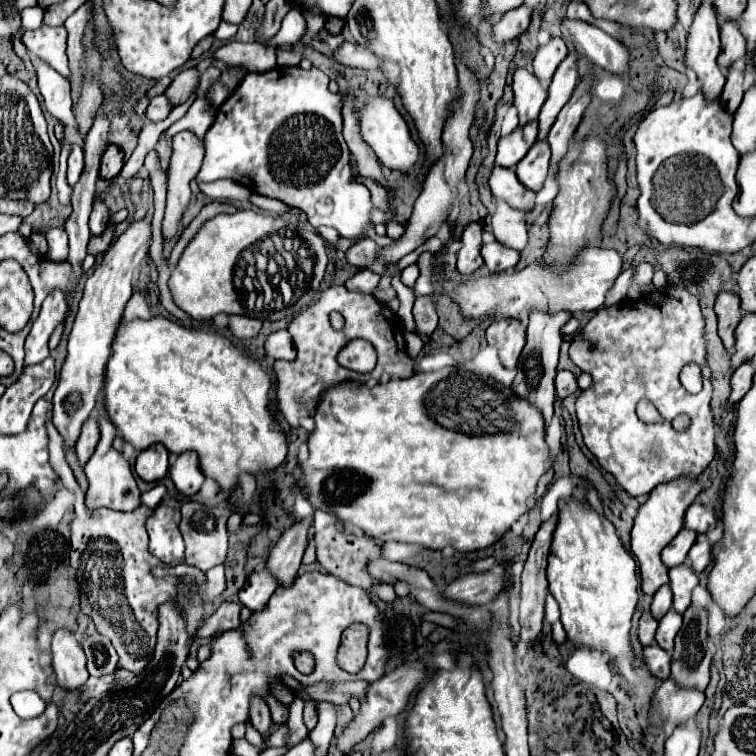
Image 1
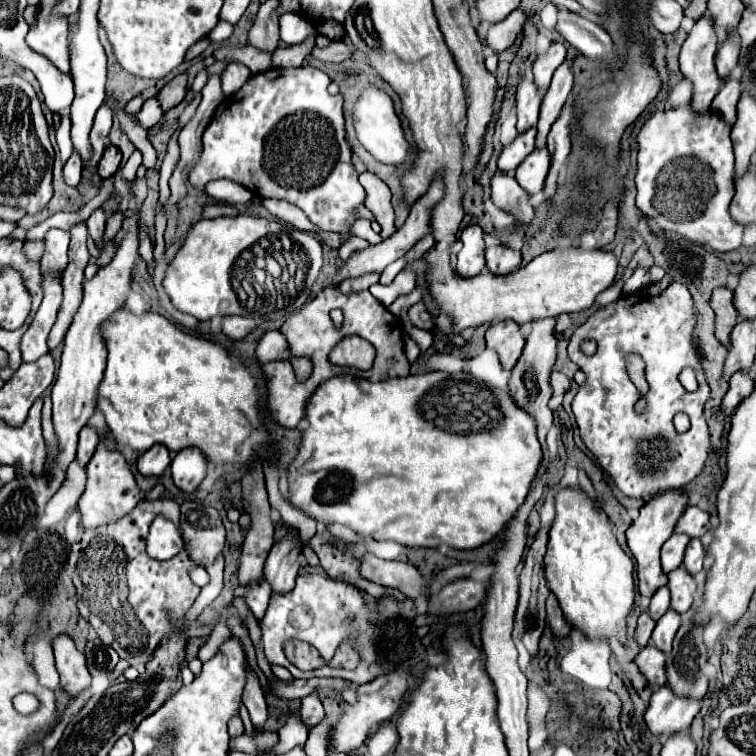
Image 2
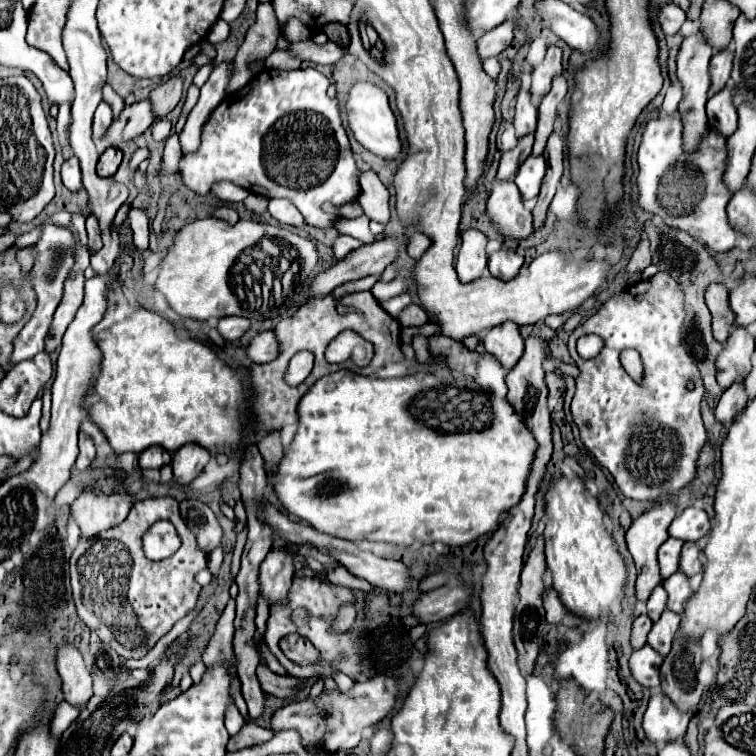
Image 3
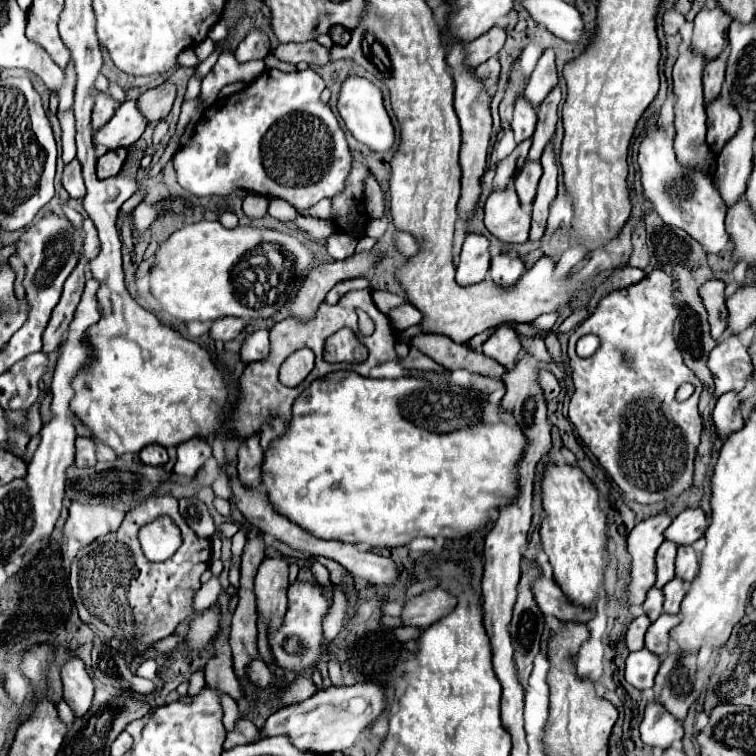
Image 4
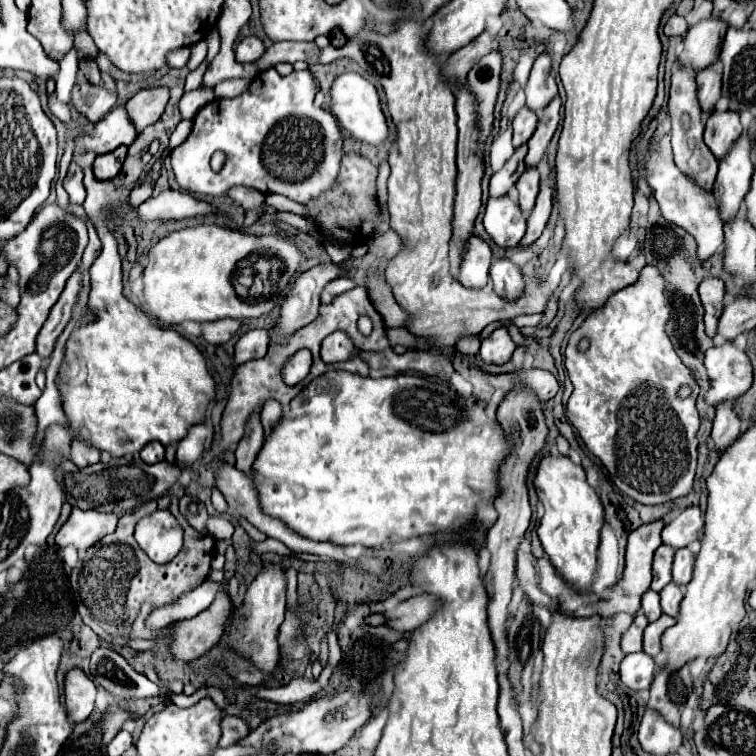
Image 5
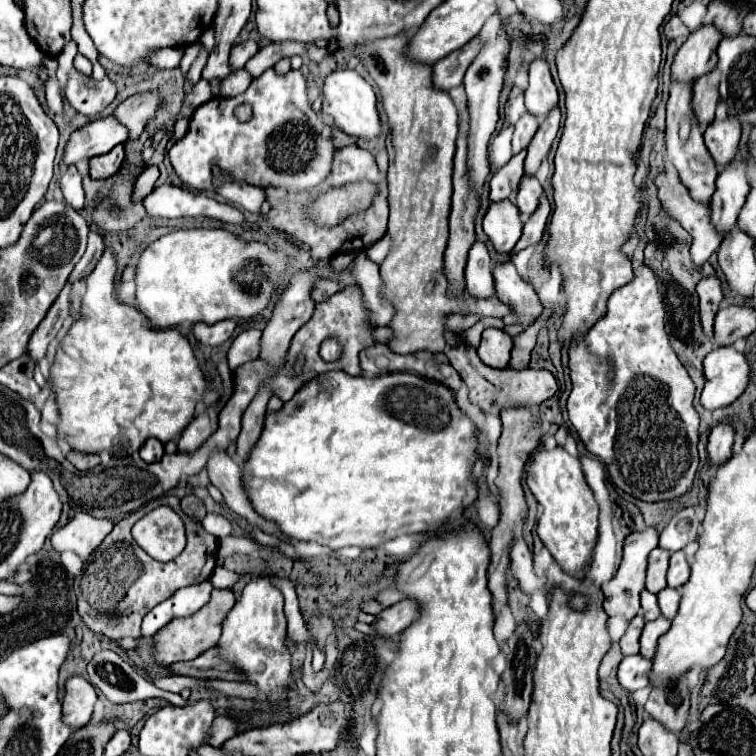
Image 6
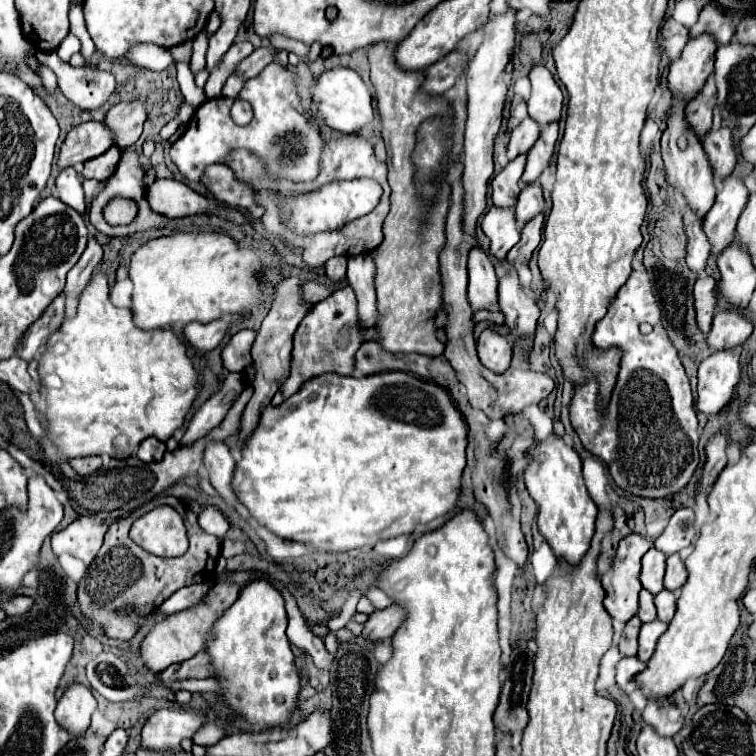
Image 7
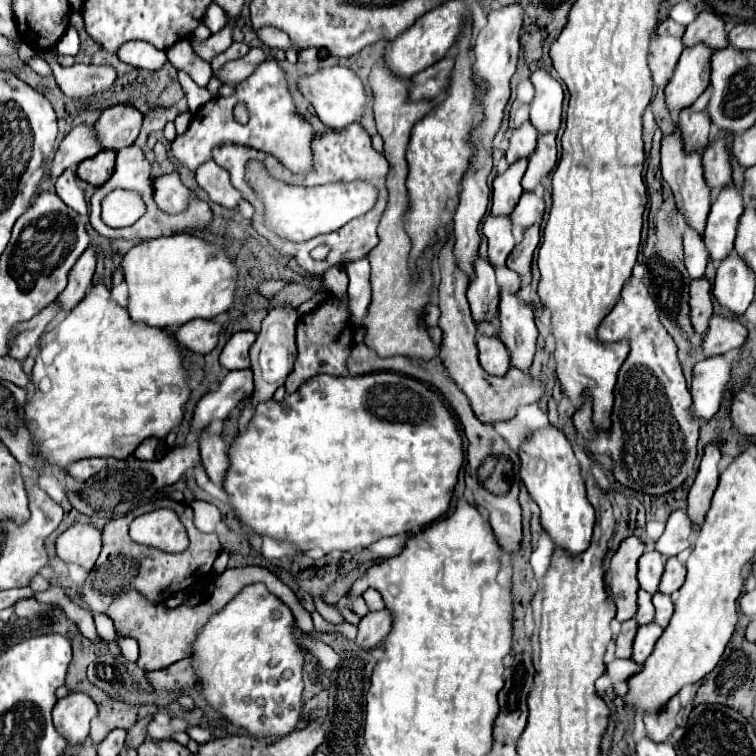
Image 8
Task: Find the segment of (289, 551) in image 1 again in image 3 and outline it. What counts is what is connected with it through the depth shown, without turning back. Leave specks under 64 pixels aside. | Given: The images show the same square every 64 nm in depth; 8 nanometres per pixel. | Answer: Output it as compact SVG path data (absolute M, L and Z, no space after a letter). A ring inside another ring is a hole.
M286 548L272 550L260 564L260 574L258 574L260 596L264 596L270 606L284 604L292 578L294 578L292 554Z

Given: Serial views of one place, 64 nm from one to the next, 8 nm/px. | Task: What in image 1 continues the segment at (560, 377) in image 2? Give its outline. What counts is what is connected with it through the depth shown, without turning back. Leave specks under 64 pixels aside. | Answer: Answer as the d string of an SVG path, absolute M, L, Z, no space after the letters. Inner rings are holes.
M558 372L556 374L556 396L558 398L566 398L568 394L576 392L578 384L576 384L576 376L570 372Z

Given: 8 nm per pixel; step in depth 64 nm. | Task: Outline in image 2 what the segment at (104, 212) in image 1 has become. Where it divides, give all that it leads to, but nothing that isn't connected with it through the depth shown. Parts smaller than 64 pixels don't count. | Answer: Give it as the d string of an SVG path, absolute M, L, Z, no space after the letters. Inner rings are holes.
M94 210L92 216L86 220L86 226L88 226L88 232L90 232L92 240L94 240L96 246L100 248L100 246L104 244L104 226L106 226L106 216L104 216L104 212Z

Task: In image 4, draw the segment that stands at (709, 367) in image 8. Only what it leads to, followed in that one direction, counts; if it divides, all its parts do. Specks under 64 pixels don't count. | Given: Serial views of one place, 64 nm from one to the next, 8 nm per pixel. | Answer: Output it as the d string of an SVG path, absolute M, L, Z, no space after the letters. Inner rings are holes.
M738 336L726 338L708 354L708 368L714 378L716 398L726 392L740 392L752 376L748 346L744 346Z

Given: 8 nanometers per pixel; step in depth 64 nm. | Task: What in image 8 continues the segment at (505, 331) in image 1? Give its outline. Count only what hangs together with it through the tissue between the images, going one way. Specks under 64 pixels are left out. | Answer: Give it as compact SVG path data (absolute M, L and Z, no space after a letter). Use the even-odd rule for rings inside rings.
M480 336L476 340L478 362L490 376L504 376L510 368L510 356L496 336Z

